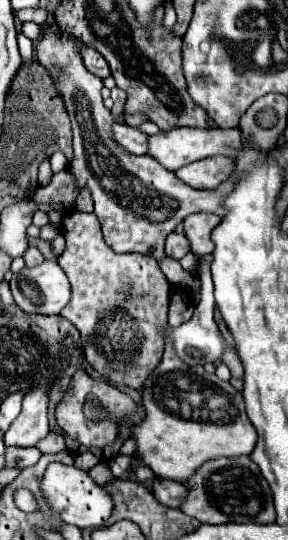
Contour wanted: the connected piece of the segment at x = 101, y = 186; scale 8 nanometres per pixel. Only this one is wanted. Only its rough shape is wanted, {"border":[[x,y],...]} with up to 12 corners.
{"border":[[47,31],[37,59],[65,95],[69,171],[117,253],[165,257],[187,215],[229,183],[191,189],[113,141],[103,81]]}

